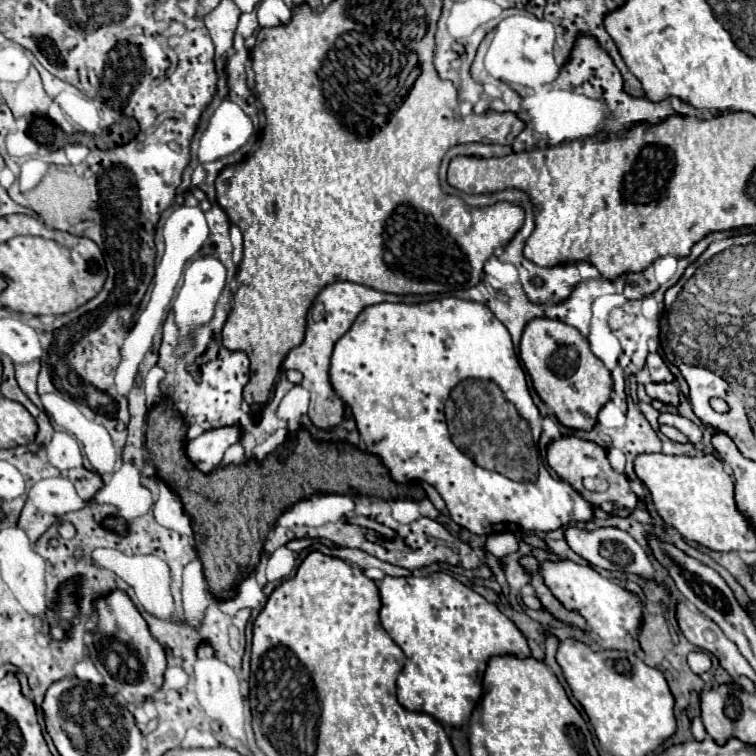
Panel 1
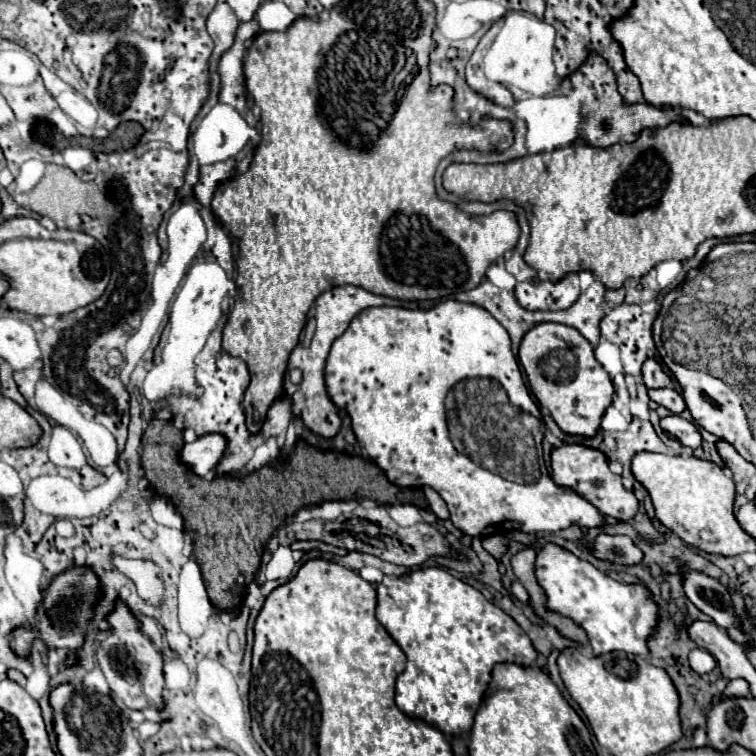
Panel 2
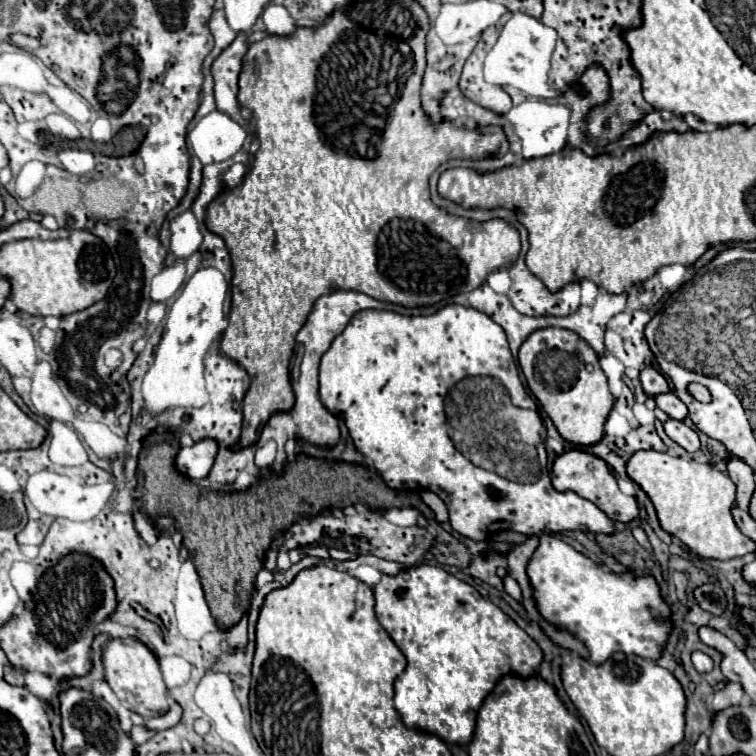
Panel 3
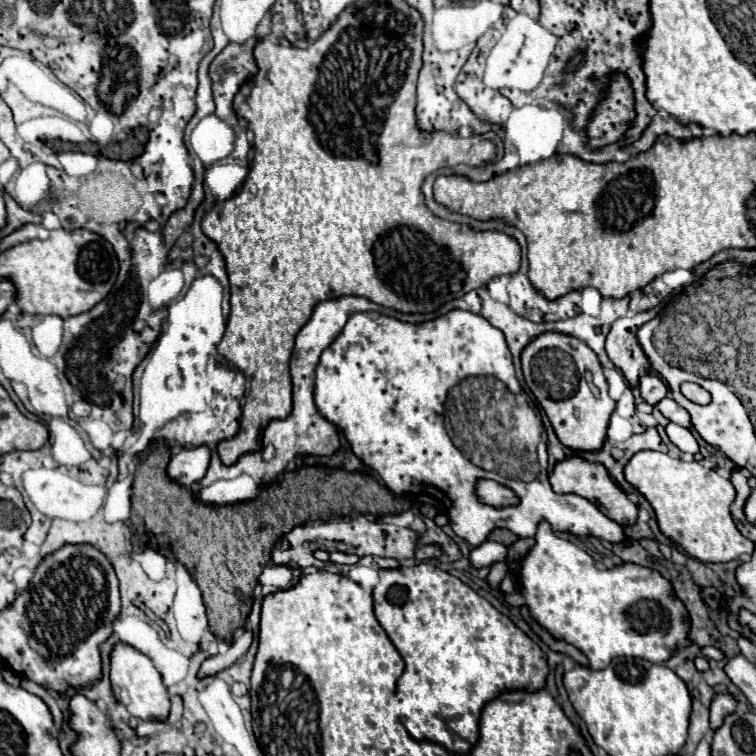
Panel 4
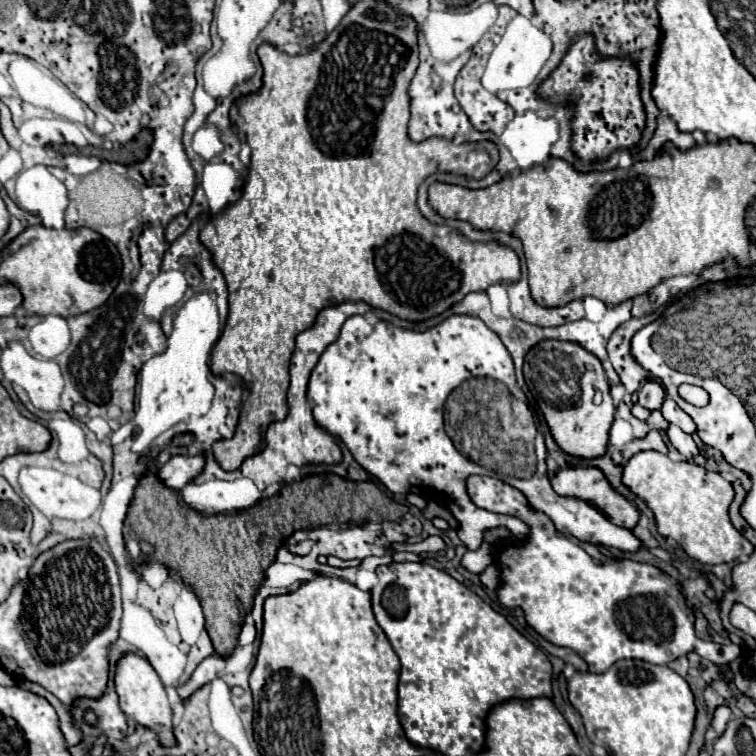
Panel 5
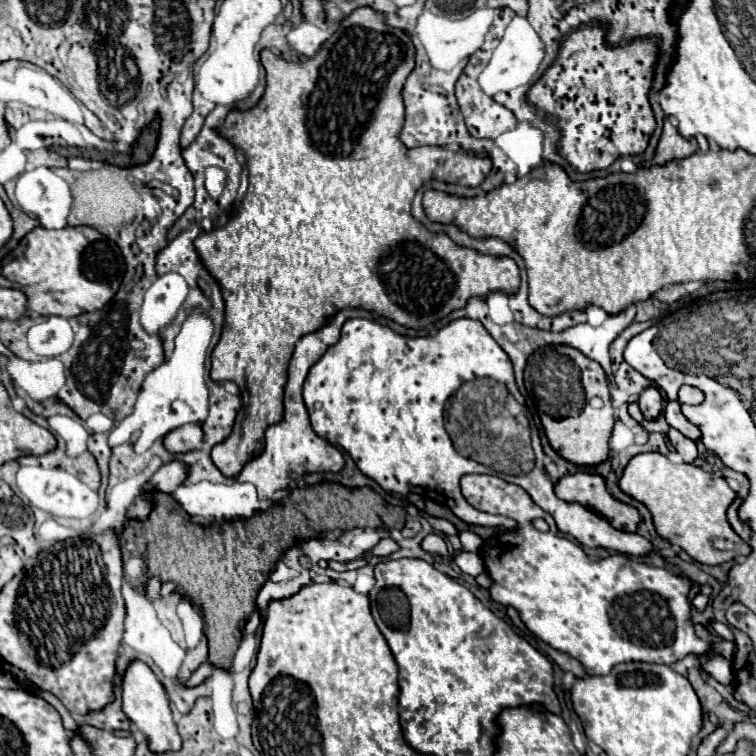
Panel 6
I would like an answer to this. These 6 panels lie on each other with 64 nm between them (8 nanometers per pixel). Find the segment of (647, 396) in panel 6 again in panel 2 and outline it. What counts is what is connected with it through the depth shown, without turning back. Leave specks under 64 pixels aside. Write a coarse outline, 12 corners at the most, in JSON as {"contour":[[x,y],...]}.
{"contour":[[656,358],[644,362],[642,374],[648,388],[672,386]]}

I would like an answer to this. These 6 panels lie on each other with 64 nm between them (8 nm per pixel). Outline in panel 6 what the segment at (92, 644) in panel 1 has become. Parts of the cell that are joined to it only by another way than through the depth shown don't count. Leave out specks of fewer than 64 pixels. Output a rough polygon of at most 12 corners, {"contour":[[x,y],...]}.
{"contour":[[142,660],[122,676],[122,710],[152,752],[180,750],[168,696]]}

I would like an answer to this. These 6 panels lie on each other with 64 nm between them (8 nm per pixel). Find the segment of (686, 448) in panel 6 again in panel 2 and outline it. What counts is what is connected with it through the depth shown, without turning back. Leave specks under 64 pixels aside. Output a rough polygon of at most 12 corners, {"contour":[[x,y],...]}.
{"contour":[[680,416],[660,420],[662,430],[674,434],[684,446],[702,442],[694,422]]}

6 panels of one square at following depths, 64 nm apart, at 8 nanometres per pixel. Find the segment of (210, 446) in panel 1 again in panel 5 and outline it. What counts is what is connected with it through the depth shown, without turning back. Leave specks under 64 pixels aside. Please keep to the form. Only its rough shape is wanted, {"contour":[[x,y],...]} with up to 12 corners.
{"contour":[[204,452],[176,454],[160,468],[158,478],[182,490],[204,470]]}

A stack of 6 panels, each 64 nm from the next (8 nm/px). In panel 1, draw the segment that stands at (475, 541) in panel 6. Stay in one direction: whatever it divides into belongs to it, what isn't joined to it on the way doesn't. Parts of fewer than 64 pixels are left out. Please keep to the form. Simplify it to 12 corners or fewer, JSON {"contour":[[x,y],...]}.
{"contour":[[454,296],[372,304],[332,386],[396,482],[474,534],[548,532],[592,506],[454,446],[444,404],[496,382],[542,433],[508,328]]}

